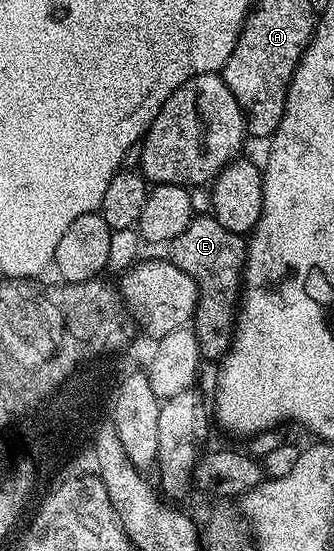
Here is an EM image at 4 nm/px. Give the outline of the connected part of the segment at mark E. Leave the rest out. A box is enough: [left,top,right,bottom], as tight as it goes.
[169,216,247,360]

